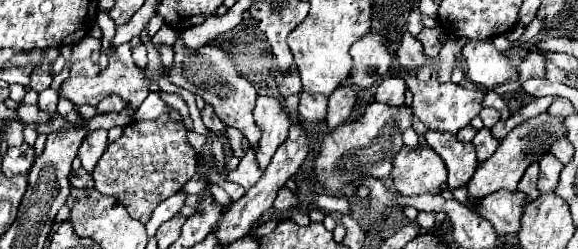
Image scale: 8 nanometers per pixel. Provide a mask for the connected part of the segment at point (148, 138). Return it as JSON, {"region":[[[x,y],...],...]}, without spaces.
{"region":[[[160,115],[152,121],[132,121],[124,135],[110,143],[100,157],[92,177],[96,189],[104,195],[116,197],[130,213],[130,217],[146,223],[154,207],[178,193],[182,185],[196,175],[196,151],[188,143],[186,127],[174,119]]]}

